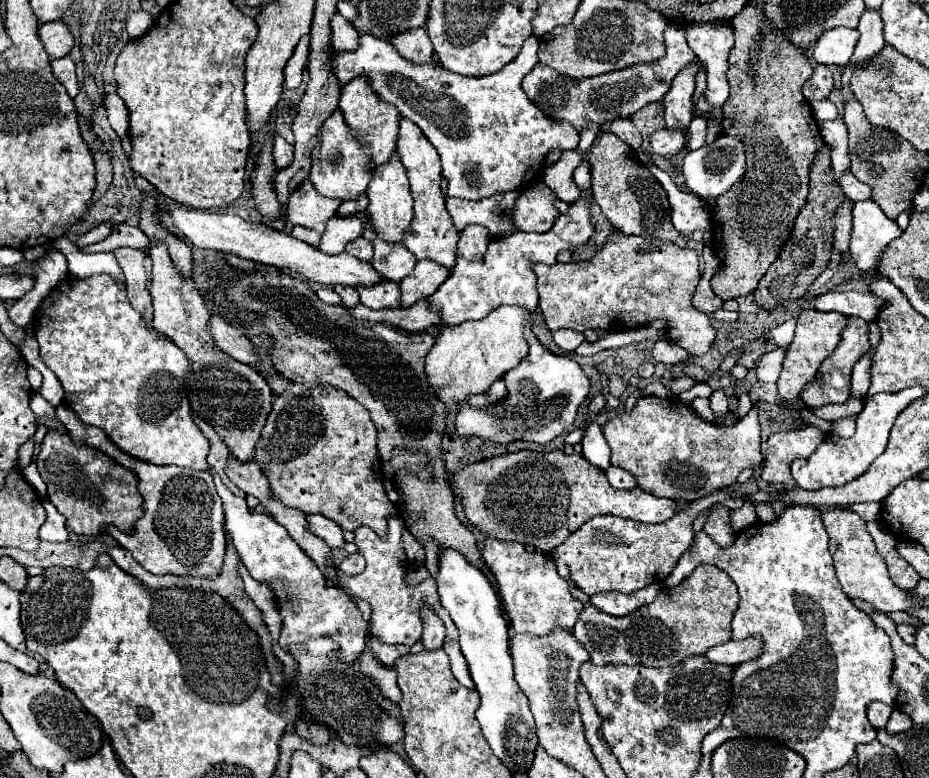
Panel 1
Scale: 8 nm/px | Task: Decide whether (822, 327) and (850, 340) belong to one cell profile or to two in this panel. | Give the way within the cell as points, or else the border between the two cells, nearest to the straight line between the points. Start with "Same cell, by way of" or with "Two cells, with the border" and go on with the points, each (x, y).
Two cells, with the border (802, 403), (801, 393), (803, 389), (817, 381), (821, 365), (837, 348), (843, 329), (847, 326), (848, 318)

